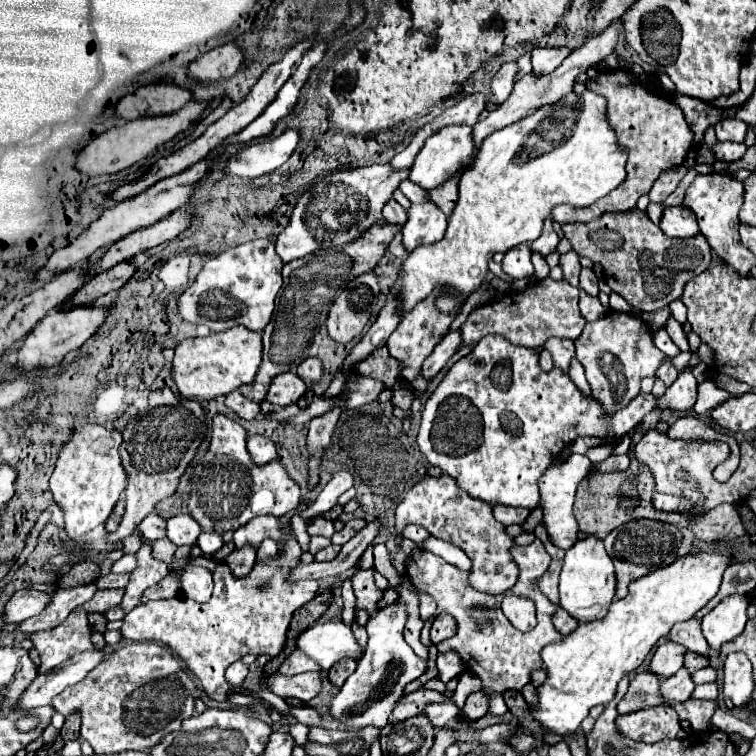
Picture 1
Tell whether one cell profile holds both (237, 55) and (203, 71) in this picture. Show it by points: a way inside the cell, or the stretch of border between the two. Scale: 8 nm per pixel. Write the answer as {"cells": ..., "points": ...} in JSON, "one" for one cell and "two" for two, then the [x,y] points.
{"cells":"one","points":[[220,60]]}

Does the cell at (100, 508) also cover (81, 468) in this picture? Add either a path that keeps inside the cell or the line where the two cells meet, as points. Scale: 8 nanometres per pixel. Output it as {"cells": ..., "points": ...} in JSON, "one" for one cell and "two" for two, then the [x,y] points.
{"cells":"one","points":[[99,488]]}

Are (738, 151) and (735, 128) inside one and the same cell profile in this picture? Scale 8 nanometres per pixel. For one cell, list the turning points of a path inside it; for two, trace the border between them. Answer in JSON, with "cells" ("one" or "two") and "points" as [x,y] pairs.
{"cells":"two","points":[[714,126],[715,133],[719,141],[744,143]]}

